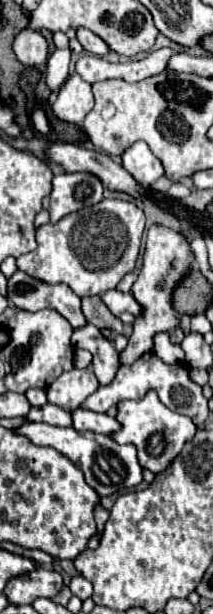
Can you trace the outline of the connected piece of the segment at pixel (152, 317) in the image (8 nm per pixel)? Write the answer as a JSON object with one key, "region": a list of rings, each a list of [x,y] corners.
{"region":[[[153,225],[147,233],[147,243],[145,243],[145,255],[143,255],[143,271],[139,273],[137,281],[133,283],[131,293],[143,307],[143,315],[137,319],[137,329],[133,329],[133,335],[129,337],[129,345],[125,351],[119,353],[121,365],[131,365],[137,361],[145,351],[151,351],[153,347],[153,335],[161,331],[169,331],[179,325],[177,313],[171,307],[171,293],[179,279],[191,269],[193,263],[193,253],[189,249],[189,241],[183,239],[179,233],[165,229],[161,225]]]}

